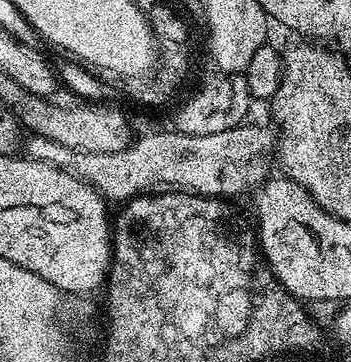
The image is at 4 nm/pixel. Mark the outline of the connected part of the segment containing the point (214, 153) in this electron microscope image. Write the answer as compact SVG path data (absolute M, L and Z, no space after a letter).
M252 122L206 136L192 136L176 130L149 132L138 140L136 137L128 148L118 152L80 152L42 136L30 135L28 139L23 144L28 159L47 162L78 176L111 202L124 202L158 192L194 192L197 196L218 198L248 193L270 179L269 152L271 156L275 144L274 133L272 136L267 129Z

